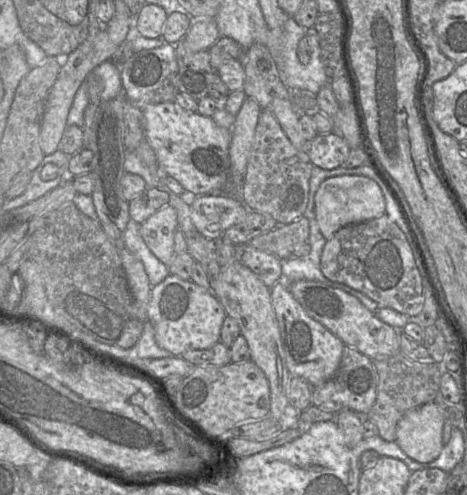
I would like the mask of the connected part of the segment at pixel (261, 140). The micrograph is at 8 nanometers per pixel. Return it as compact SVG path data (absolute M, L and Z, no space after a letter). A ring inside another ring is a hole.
M262 110L255 129L241 198L253 211L270 215L279 225L290 224L304 216L313 167L306 151L292 145L274 115Z

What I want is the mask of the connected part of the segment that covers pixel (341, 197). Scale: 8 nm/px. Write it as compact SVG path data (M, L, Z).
M341 175L325 179L314 196L314 213L319 229L326 240L339 229L366 222L385 214L385 198L379 185L359 175Z

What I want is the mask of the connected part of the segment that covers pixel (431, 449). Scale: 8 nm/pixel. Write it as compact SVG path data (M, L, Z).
M435 402L407 412L399 421L395 442L418 463L437 459L443 449L445 412Z

